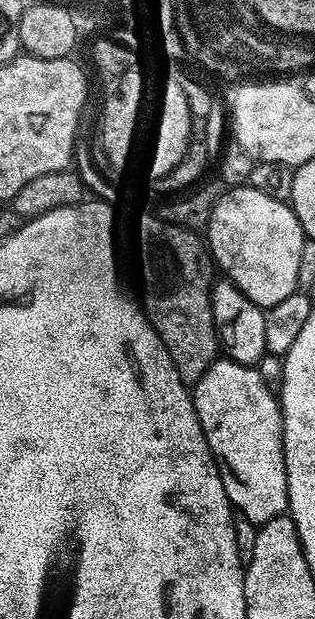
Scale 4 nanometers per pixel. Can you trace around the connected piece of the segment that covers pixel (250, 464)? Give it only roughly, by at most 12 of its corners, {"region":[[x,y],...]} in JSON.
{"region":[[218,357],[191,388],[253,525],[288,510],[284,414],[255,366]]}

